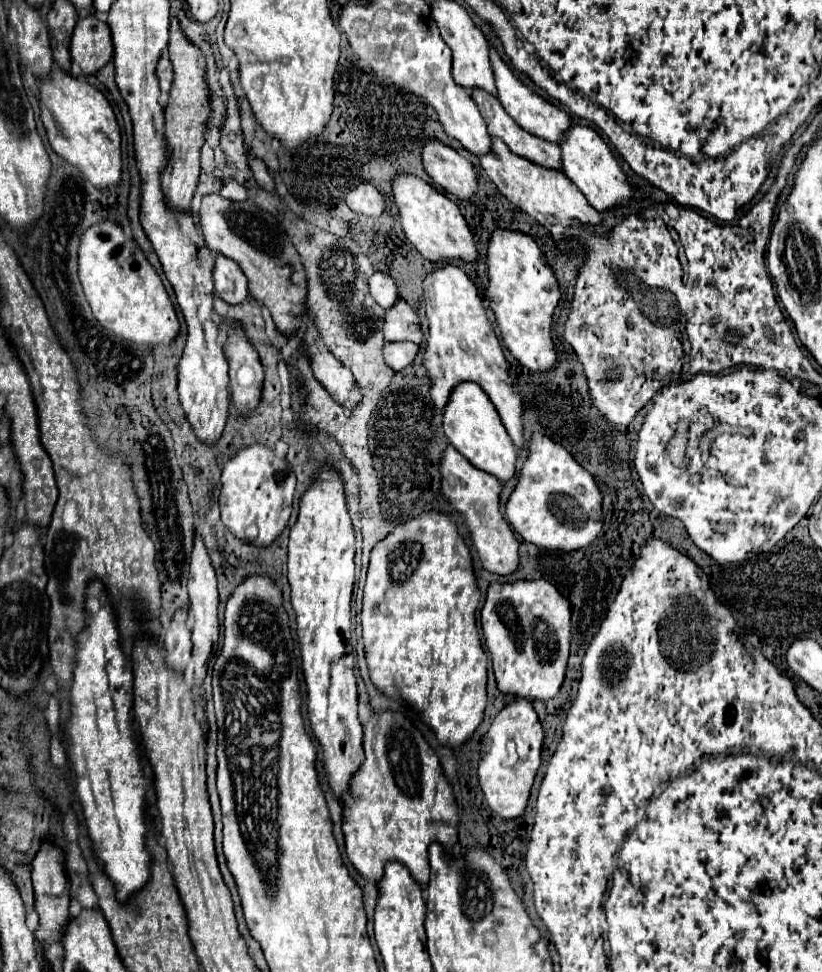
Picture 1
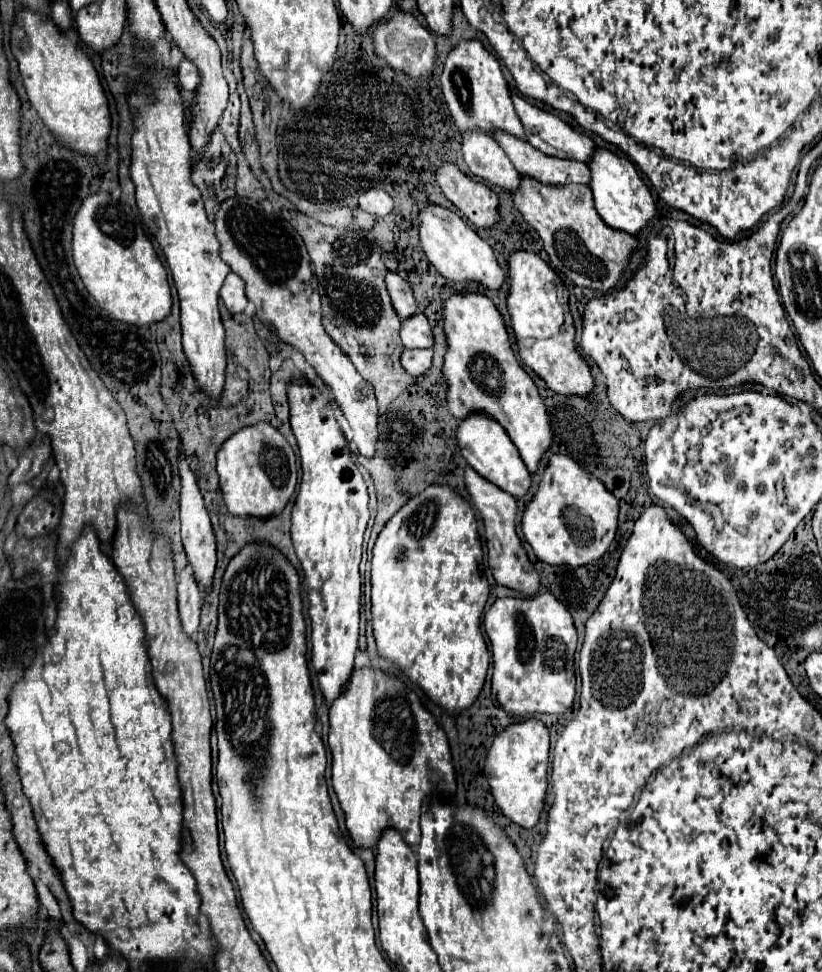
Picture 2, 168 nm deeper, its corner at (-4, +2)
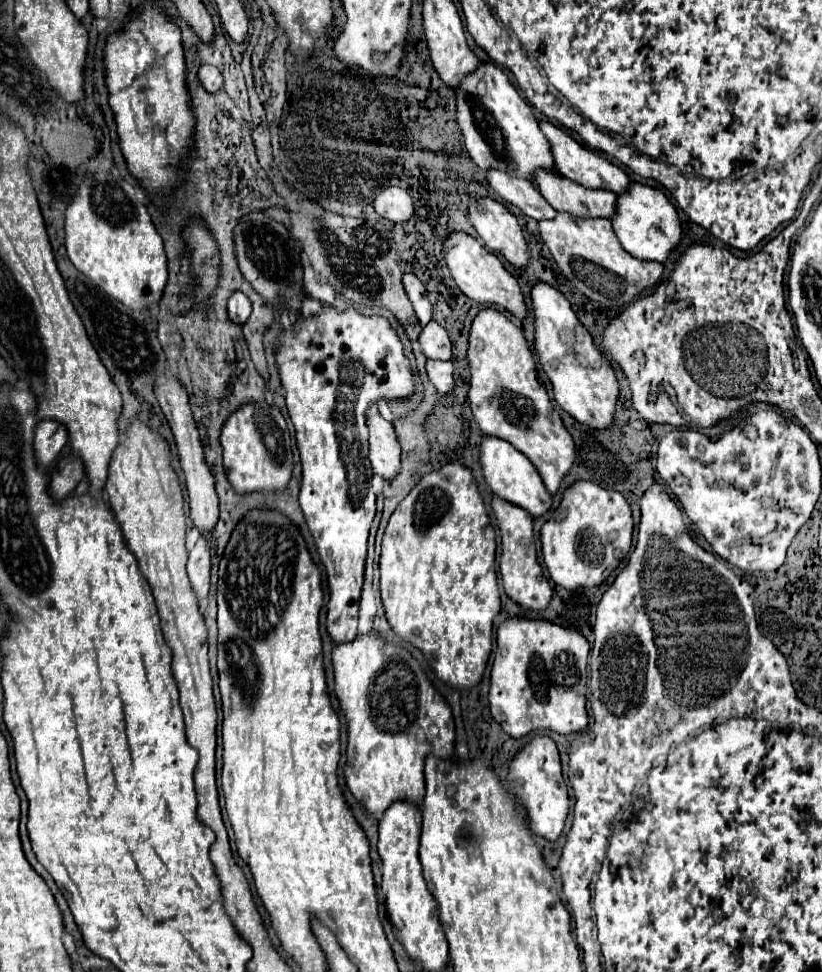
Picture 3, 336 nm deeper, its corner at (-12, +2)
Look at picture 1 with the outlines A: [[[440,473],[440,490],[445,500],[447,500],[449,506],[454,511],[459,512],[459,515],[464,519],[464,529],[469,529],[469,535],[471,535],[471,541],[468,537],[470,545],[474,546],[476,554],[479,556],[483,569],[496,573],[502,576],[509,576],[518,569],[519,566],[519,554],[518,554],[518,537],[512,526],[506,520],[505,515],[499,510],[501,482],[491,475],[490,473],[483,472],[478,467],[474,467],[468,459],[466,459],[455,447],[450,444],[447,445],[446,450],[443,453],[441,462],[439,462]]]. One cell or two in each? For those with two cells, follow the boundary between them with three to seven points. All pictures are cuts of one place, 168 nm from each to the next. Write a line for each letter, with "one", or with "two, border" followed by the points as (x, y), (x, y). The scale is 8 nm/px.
A: one

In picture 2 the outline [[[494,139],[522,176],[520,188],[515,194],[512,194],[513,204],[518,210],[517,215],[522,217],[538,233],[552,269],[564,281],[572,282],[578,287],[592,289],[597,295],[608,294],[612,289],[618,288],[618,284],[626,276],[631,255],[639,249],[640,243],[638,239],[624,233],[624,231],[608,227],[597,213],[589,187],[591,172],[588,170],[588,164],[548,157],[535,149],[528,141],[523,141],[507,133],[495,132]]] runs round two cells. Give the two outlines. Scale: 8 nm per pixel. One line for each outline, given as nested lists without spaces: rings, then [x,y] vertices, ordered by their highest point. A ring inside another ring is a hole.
[[[495,132],[494,139],[521,176],[535,179],[543,185],[590,186],[591,172],[588,170],[588,164],[548,157],[535,149],[528,141],[507,133]]]
[[[522,176],[520,188],[512,194],[512,197],[514,207],[518,210],[517,215],[538,233],[550,266],[560,275],[560,278],[578,287],[592,289],[597,295],[608,294],[612,289],[618,288],[618,284],[626,276],[631,255],[639,249],[640,243],[638,239],[624,231],[617,231],[607,226],[594,207],[590,187],[579,184],[543,185],[535,179]]]

